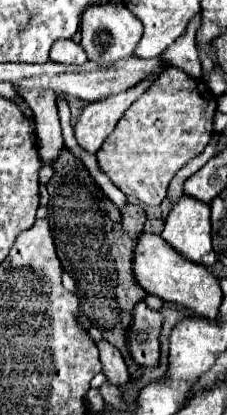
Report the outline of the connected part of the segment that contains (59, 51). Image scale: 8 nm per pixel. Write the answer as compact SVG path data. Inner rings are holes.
M56 40L50 48L50 60L62 64L82 64L86 62L86 52L72 40Z

